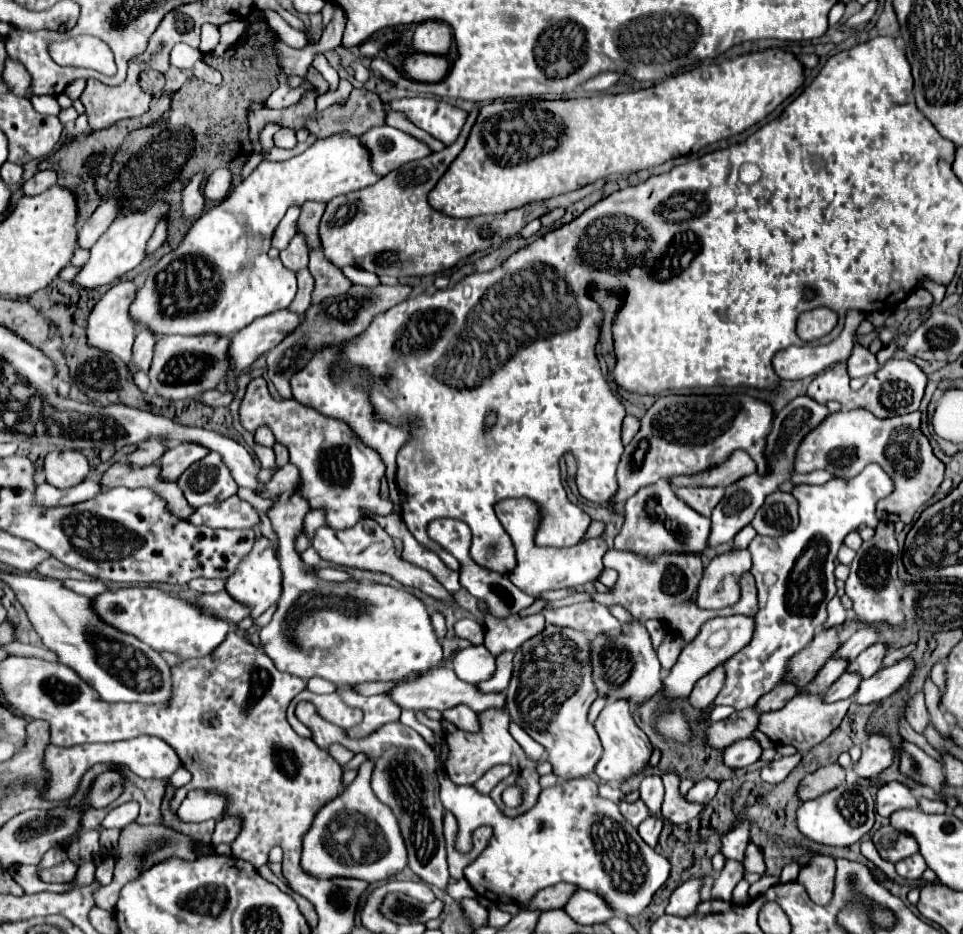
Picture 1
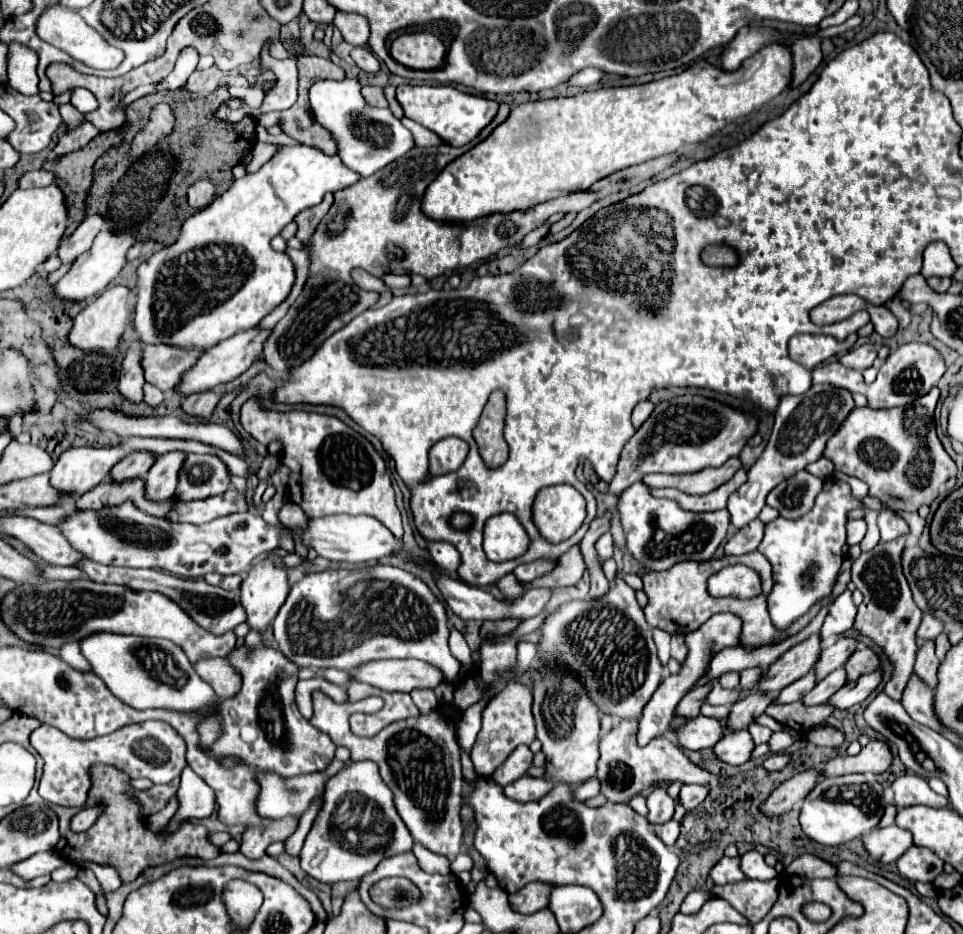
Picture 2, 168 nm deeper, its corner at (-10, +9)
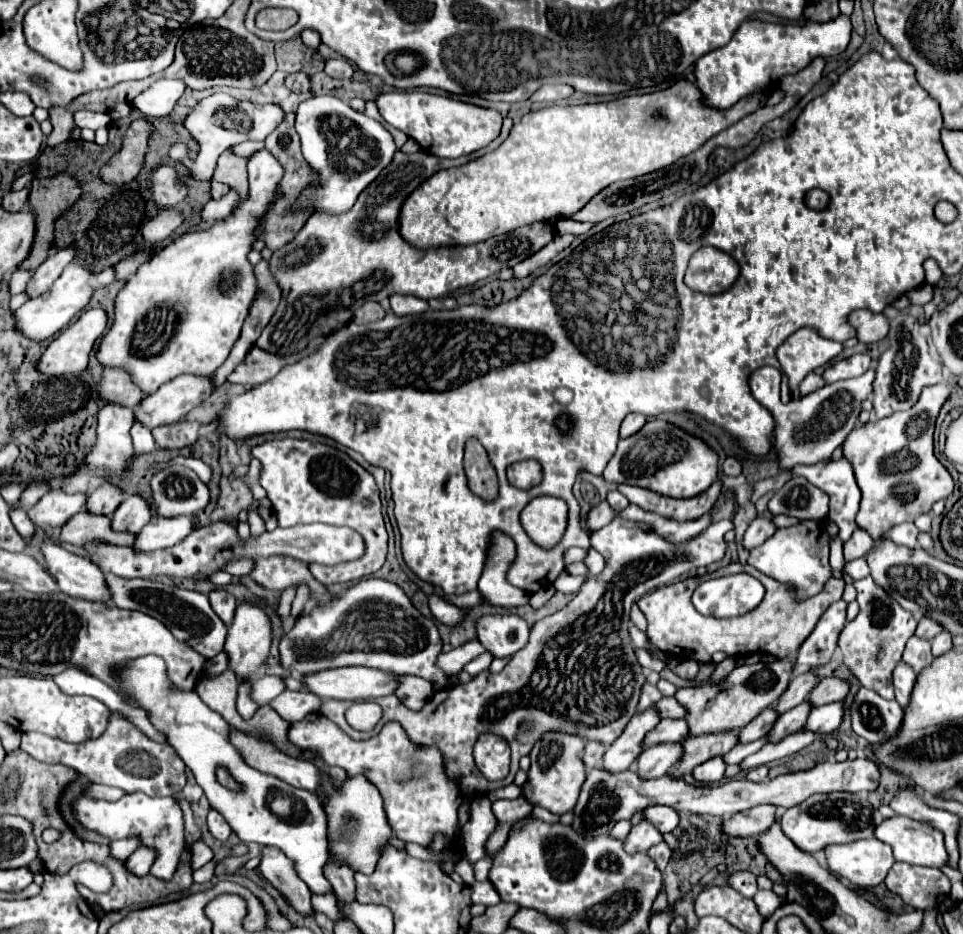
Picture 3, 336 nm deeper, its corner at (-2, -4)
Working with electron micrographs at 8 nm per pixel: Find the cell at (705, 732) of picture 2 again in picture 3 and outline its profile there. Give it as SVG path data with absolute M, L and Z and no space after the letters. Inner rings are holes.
M667 742L649 746L641 752L637 758L637 768L641 778L661 778L669 774L673 768L677 768L677 762L681 762L683 744L681 742Z

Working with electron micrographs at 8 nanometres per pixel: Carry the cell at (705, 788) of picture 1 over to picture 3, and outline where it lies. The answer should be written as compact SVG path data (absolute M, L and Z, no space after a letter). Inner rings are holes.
M649 806L649 808L645 808L645 818L651 820L665 834L665 832L671 832L677 828L679 812L669 806Z

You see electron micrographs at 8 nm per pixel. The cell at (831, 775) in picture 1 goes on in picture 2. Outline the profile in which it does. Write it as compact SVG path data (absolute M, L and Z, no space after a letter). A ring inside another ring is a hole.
M809 769L809 771L793 775L791 779L783 781L779 787L775 787L771 791L771 795L761 803L759 809L769 817L789 813L807 797L807 793L813 789L817 779L819 779L817 769Z

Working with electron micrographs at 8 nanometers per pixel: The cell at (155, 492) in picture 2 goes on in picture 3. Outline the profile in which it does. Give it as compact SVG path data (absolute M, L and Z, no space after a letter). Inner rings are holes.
M139 494L127 496L117 512L113 514L113 528L115 530L127 530L127 532L139 532L149 520L151 520L151 504Z

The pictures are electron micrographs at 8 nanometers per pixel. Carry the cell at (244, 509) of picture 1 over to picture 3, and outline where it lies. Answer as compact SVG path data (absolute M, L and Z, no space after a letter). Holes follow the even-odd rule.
M153 516L151 522L137 534L135 546L139 550L157 550L157 548L169 548L181 542L187 534L191 534L195 528L195 516L179 516L179 518L165 518L165 516Z

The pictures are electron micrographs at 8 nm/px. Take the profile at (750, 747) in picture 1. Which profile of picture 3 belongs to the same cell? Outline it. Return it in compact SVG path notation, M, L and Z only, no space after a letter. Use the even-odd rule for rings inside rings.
M721 756L717 758L711 758L709 762L703 762L701 766L697 766L693 770L693 776L697 782L703 782L703 784L709 784L709 782L717 782L717 780L723 780L725 778L725 760Z

